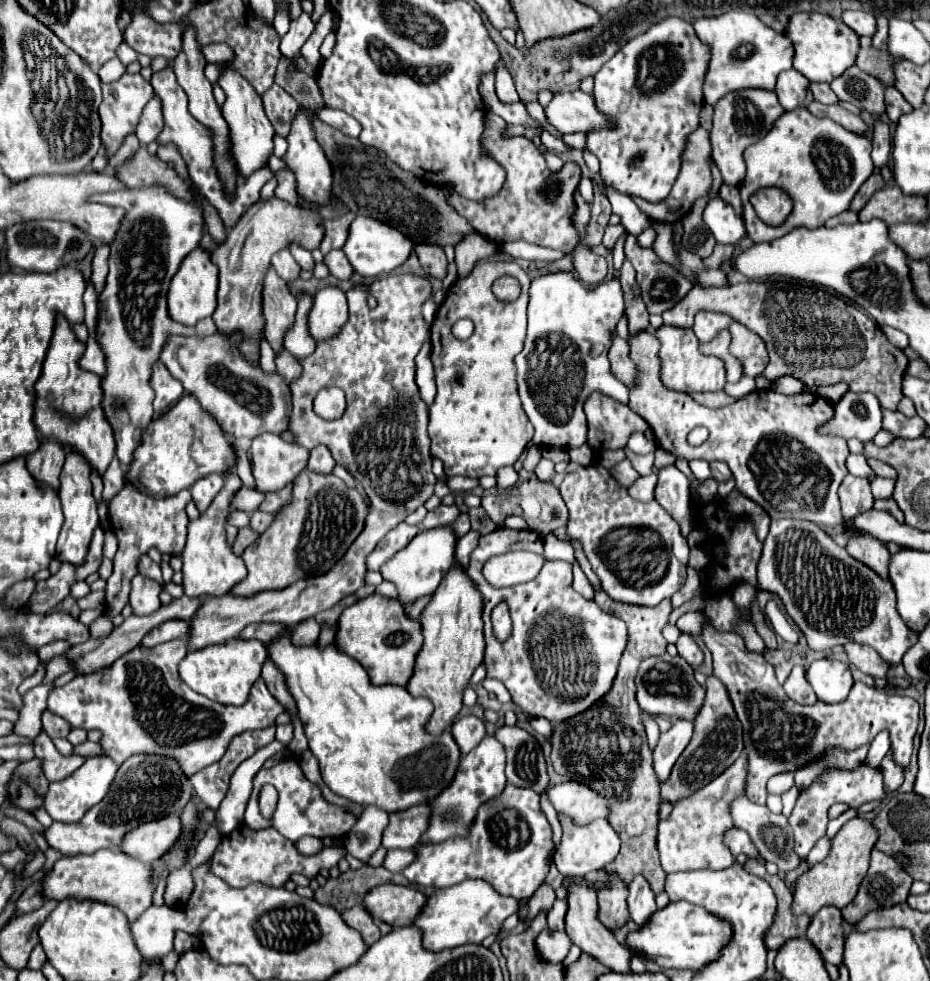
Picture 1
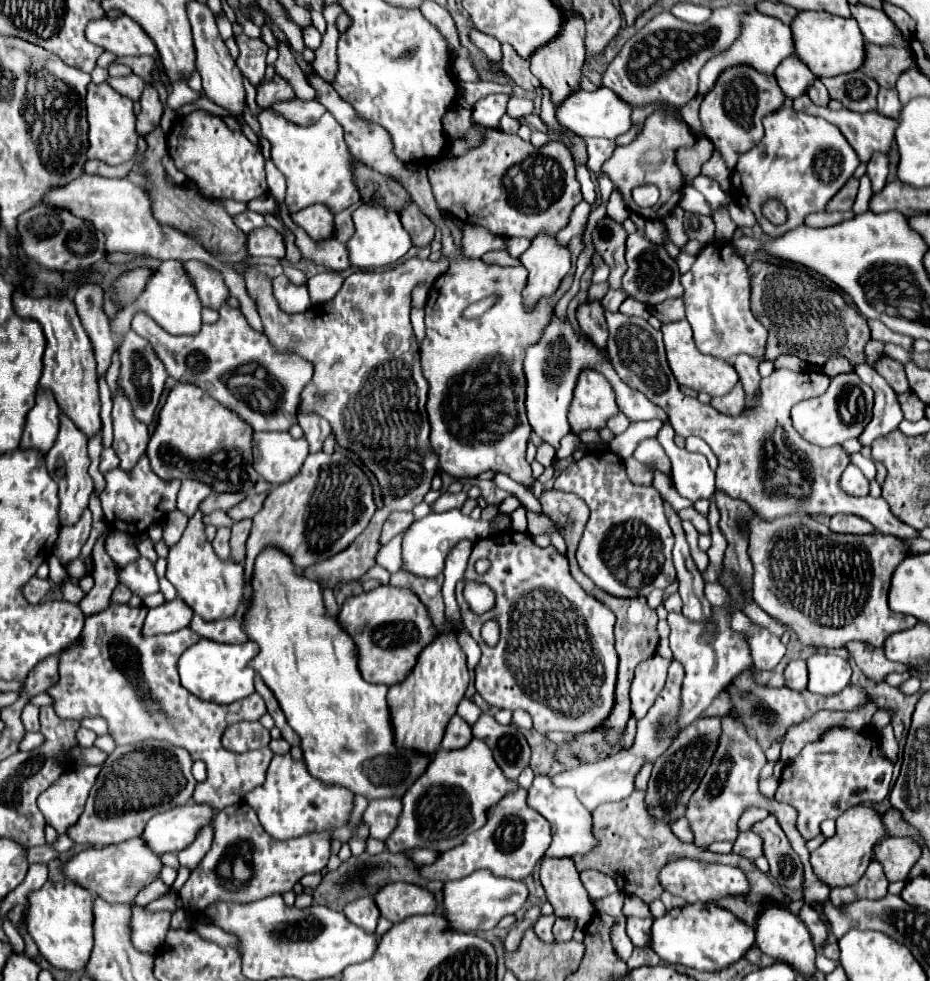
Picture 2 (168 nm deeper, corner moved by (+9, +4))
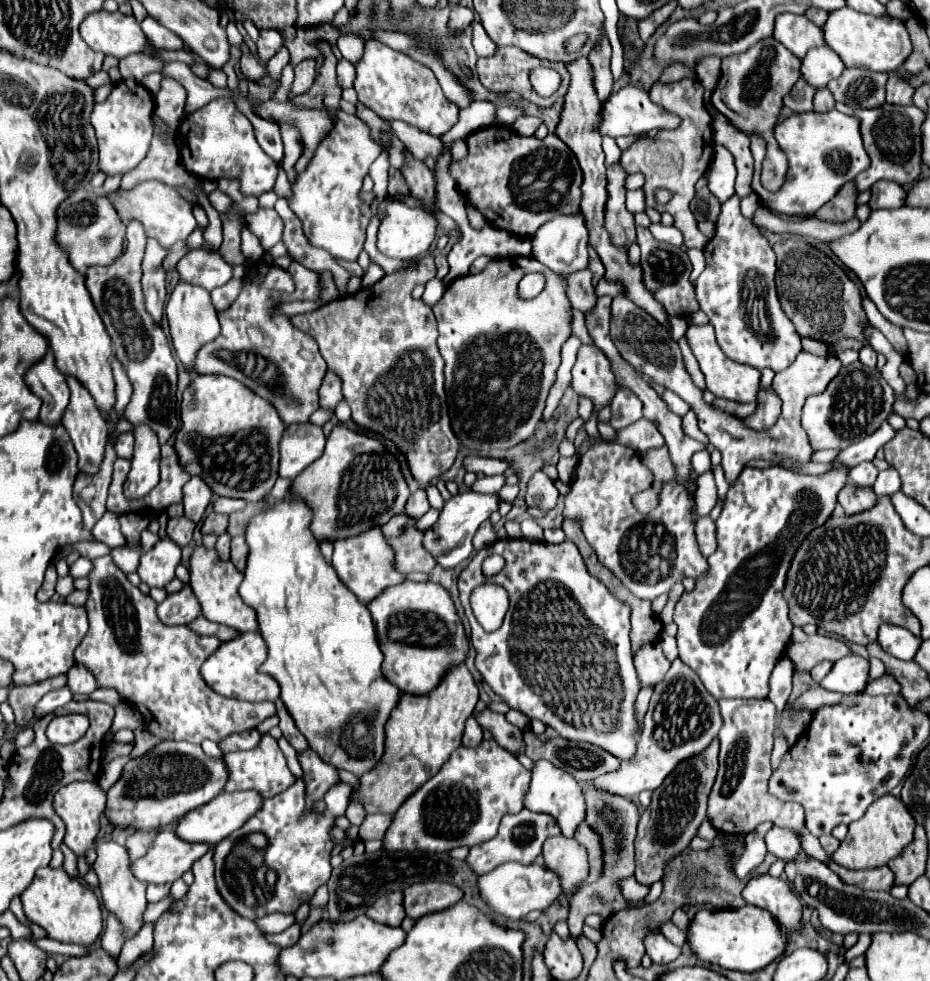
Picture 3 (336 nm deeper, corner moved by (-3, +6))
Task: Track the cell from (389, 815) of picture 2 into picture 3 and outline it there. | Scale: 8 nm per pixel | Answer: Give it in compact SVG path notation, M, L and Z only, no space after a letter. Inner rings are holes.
M370 814L366 816L366 820L362 822L360 826L360 840L382 840L386 830L390 828L392 824L392 818L390 814Z

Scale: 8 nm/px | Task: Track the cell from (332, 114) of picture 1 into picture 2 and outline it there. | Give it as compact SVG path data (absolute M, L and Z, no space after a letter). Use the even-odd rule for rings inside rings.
M288 100L288 102L276 102L268 108L270 112L274 112L280 118L286 118L292 124L300 124L300 126L310 126L314 124L324 112L326 108L318 102L318 100Z

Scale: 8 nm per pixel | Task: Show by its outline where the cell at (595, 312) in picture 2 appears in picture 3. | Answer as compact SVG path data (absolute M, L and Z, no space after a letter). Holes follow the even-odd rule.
M588 268L584 272L574 272L570 278L566 278L570 304L572 304L572 308L576 308L584 314L592 312L596 306L596 300L598 300L596 290L590 284L590 278L592 278L592 272Z

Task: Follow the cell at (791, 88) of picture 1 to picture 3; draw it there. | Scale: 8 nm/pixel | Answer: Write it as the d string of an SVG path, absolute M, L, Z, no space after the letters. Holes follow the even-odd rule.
M818 46L812 48L804 58L802 58L802 78L814 86L816 90L826 88L826 84L834 78L838 78L844 70L844 64L838 56L834 56L832 50L828 50L828 46Z

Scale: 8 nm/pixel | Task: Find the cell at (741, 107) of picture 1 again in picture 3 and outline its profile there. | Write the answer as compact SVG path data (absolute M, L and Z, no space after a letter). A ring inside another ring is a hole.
M764 38L748 52L722 60L722 76L712 92L714 108L720 114L724 114L738 132L746 134L748 138L760 136L762 140L766 140L768 154L762 164L760 180L762 186L771 192L780 189L786 174L786 156L776 144L774 126L784 106L782 100L792 90L798 78L800 78L800 60L796 60L796 56L792 56L782 44L776 44L776 40Z

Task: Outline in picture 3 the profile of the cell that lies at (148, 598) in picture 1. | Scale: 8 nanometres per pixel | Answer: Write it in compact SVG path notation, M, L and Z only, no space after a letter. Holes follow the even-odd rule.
M162 538L152 550L140 556L138 576L148 586L164 588L174 578L174 570L180 562L180 556L180 546L170 538Z

